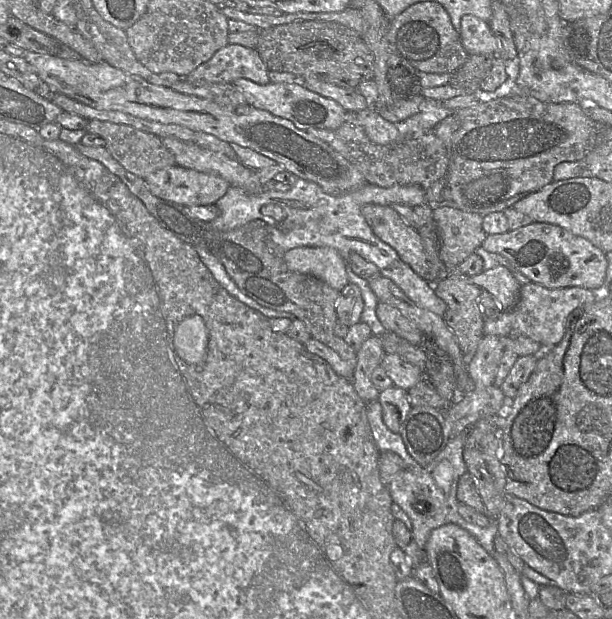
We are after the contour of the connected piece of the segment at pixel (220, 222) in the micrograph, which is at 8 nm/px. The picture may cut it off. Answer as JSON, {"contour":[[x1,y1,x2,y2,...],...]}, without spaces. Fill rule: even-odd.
{"contour":[[446,175,431,184,426,190,419,185,380,187,365,184,357,190,342,195,328,194,318,184,302,178,297,178,287,192,264,189,258,194,250,194,239,187,230,186,226,194,215,203,220,211,218,217,209,223,215,230,227,232,242,227,251,221,261,220,265,222,272,241,285,252,297,247,330,247,337,250,346,261,345,268,349,283,357,285,361,291,364,302,361,321,369,326,374,336,380,337,386,331,376,314,379,301,369,287,368,281,352,271,348,264,351,253,357,253,368,262,375,264,380,270,381,276,393,281,418,307,443,317,447,305,435,294,431,283,421,278,401,260,391,246,373,233,361,213,361,207,366,204,381,206,404,204,413,208,424,203,433,209,443,207,441,201,443,201,442,192,445,186],[286,221,290,221,286,225,288,228,292,228,288,232,282,230,282,224]]}

